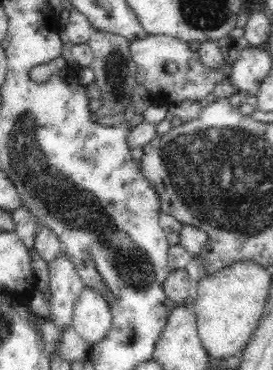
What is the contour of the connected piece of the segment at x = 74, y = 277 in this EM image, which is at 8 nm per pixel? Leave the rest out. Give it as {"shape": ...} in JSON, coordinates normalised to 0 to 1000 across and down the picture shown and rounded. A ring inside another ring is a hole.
{"shape":[[[227,681],[179,714],[183,762],[183,859],[220,886],[267,878],[271,819],[311,776],[286,730],[264,705],[249,705]]]}

